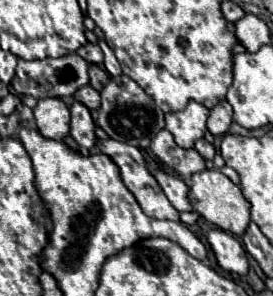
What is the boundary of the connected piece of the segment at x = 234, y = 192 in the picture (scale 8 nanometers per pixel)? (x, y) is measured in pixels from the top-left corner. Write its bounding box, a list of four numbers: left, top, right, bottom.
[189,169,249,235]

